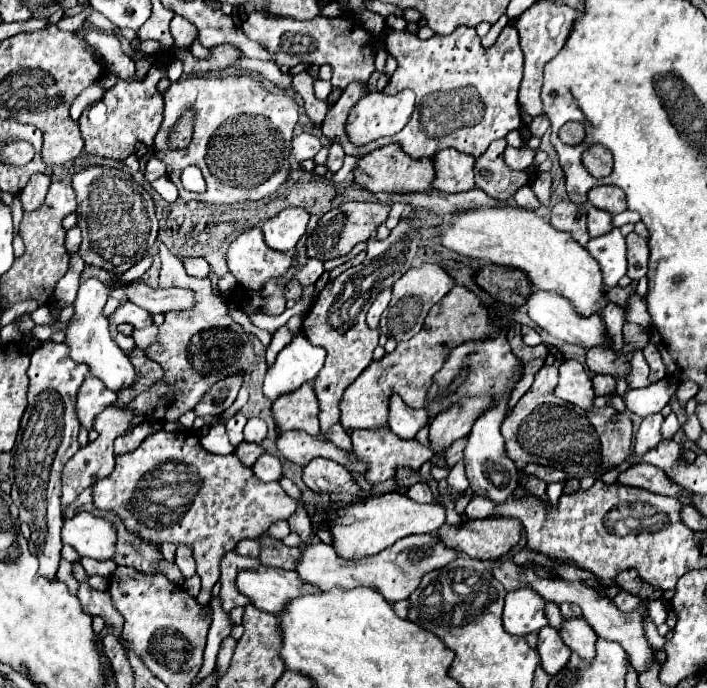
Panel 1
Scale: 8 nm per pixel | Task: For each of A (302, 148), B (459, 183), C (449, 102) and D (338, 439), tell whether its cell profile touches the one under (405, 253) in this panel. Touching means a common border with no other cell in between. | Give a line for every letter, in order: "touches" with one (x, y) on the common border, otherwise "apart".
A: apart
B: apart
C: apart
D: touches (330, 426)

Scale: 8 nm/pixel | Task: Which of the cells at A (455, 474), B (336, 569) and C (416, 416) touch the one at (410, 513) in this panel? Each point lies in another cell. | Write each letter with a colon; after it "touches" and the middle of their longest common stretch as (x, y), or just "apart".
A: apart
B: touches (379, 551)
C: apart

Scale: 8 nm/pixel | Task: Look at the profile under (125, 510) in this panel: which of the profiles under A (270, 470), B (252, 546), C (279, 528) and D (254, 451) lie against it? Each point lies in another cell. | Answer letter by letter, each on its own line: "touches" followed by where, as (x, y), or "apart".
A: touches (261, 479)
B: touches (243, 539)
C: touches (274, 522)
D: touches (241, 461)

